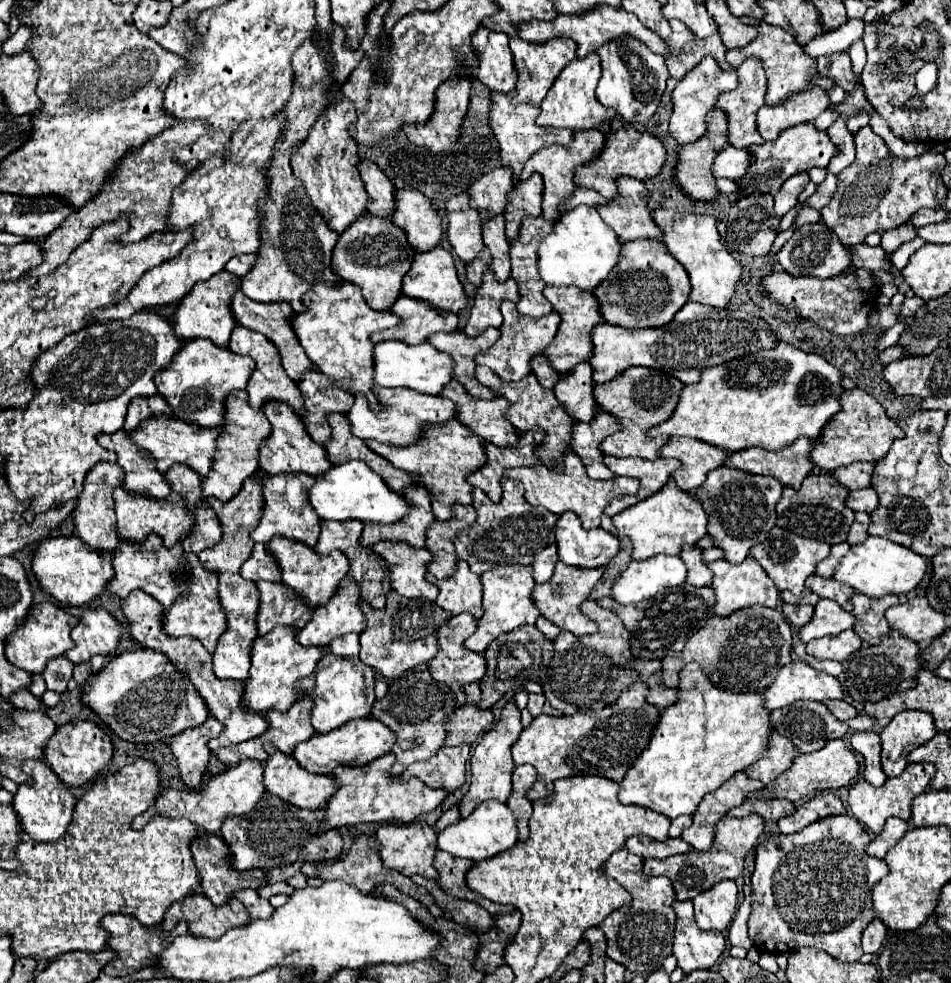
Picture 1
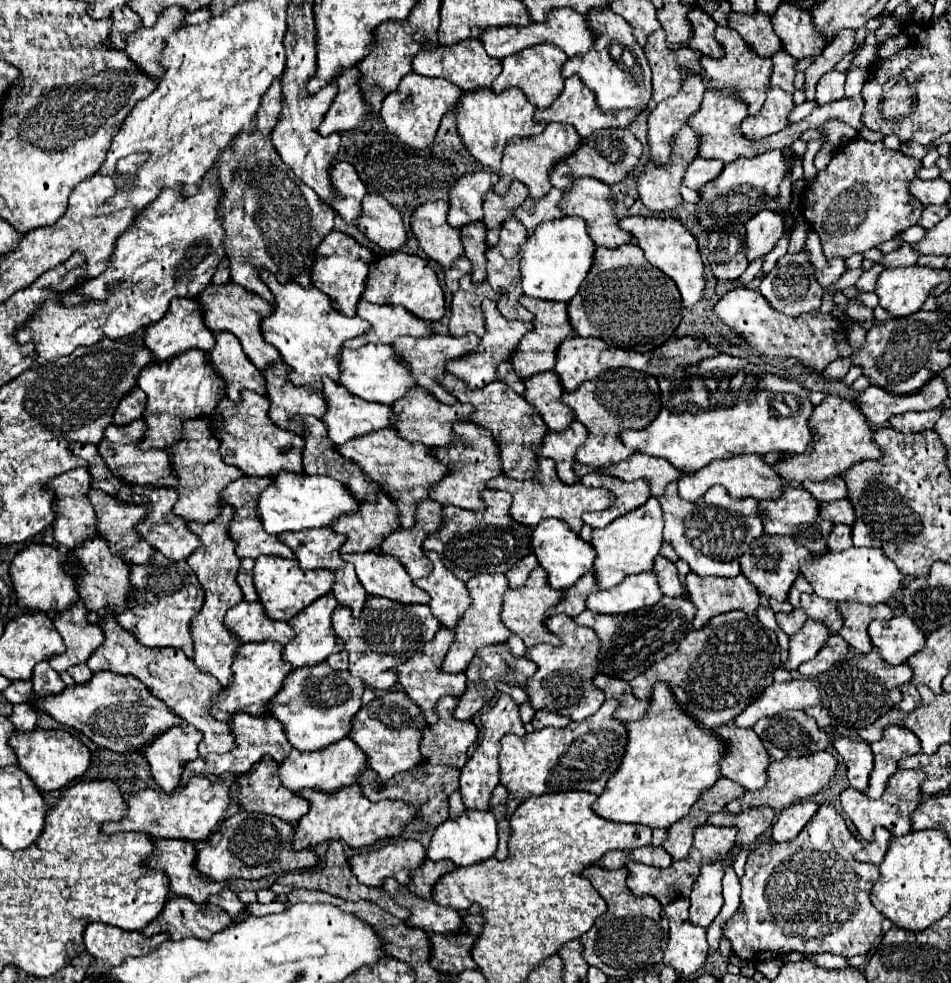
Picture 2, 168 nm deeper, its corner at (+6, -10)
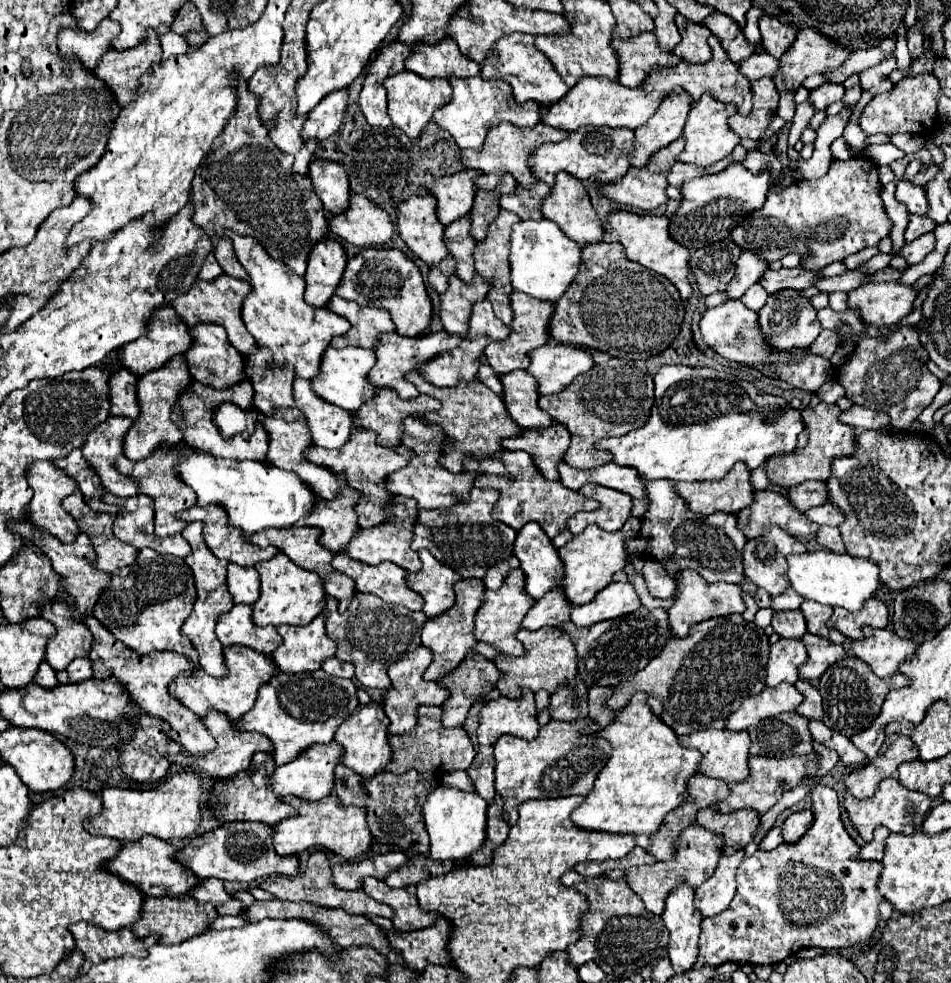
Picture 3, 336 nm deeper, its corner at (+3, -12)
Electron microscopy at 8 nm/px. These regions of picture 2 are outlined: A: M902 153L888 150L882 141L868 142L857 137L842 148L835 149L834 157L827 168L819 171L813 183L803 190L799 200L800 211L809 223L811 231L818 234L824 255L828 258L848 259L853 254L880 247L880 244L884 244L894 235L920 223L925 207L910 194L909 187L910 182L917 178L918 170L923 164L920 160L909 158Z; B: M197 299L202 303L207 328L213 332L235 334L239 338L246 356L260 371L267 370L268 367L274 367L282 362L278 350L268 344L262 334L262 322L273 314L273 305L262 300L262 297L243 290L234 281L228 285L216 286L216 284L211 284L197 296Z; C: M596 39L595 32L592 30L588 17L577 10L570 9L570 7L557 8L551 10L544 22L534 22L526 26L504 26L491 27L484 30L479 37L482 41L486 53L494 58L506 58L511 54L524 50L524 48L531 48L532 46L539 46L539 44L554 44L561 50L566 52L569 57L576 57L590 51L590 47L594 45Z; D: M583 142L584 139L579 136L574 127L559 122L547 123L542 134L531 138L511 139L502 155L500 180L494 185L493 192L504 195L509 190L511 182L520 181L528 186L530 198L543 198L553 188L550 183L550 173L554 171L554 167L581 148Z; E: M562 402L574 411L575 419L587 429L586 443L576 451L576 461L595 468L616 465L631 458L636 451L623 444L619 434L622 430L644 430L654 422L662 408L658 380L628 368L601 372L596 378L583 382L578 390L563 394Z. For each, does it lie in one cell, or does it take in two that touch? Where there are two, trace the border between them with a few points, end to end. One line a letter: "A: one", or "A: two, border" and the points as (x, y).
A: one
B: one
C: one
D: one
E: one

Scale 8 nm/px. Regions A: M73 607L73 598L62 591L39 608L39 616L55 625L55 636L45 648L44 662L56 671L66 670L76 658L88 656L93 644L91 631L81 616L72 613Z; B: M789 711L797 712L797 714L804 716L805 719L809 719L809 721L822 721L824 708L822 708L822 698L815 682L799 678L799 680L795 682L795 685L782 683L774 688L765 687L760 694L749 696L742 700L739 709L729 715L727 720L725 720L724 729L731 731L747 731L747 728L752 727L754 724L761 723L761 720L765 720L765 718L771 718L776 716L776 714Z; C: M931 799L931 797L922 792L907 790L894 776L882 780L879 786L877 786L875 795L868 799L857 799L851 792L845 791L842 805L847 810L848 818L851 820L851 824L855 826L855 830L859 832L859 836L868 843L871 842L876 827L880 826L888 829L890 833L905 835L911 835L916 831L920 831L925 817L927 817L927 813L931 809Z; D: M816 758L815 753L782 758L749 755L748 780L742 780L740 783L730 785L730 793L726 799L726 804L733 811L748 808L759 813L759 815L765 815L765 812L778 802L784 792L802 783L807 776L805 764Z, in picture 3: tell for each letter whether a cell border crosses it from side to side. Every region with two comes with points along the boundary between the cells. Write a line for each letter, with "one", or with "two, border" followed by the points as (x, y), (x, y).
A: one
B: two, border (794, 685), (803, 697), (794, 710)
C: one
D: one

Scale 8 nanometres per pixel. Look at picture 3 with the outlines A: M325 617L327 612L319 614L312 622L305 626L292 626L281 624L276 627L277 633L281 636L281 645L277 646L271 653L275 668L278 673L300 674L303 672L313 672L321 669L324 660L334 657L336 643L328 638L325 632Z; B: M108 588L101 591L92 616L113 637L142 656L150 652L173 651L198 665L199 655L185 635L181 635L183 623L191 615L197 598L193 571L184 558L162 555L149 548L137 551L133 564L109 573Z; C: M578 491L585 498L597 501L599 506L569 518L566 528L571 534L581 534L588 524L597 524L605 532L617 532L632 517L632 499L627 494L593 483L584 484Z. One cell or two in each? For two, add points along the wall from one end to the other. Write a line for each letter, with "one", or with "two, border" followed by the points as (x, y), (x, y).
A: one
B: one
C: one

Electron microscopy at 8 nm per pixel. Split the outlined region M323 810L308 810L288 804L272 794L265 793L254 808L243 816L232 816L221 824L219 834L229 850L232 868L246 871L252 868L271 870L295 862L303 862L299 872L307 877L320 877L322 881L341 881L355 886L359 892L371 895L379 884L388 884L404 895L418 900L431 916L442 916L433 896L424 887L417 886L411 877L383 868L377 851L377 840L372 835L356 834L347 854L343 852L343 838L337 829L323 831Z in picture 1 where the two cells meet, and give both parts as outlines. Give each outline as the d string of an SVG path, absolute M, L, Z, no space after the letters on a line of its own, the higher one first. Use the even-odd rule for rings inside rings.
M265 793L254 808L243 816L232 816L221 824L219 834L229 850L232 868L246 871L252 868L271 870L295 862L326 863L343 852L343 838L337 829L323 831L323 810L308 810L288 804Z
M358 833L354 839L354 844L350 846L350 850L348 850L347 854L341 854L338 858L326 861L326 863L302 863L299 872L305 874L307 877L320 877L322 881L346 882L346 884L355 886L359 892L366 895L371 895L371 892L375 891L375 888L377 888L379 884L388 884L394 889L397 889L397 891L404 893L404 895L411 896L413 900L418 900L428 909L431 916L442 916L440 907L436 905L433 896L430 895L424 887L417 886L417 884L411 880L411 877L406 877L398 872L388 871L388 869L383 868L377 847L377 840L374 840L372 835L366 836Z

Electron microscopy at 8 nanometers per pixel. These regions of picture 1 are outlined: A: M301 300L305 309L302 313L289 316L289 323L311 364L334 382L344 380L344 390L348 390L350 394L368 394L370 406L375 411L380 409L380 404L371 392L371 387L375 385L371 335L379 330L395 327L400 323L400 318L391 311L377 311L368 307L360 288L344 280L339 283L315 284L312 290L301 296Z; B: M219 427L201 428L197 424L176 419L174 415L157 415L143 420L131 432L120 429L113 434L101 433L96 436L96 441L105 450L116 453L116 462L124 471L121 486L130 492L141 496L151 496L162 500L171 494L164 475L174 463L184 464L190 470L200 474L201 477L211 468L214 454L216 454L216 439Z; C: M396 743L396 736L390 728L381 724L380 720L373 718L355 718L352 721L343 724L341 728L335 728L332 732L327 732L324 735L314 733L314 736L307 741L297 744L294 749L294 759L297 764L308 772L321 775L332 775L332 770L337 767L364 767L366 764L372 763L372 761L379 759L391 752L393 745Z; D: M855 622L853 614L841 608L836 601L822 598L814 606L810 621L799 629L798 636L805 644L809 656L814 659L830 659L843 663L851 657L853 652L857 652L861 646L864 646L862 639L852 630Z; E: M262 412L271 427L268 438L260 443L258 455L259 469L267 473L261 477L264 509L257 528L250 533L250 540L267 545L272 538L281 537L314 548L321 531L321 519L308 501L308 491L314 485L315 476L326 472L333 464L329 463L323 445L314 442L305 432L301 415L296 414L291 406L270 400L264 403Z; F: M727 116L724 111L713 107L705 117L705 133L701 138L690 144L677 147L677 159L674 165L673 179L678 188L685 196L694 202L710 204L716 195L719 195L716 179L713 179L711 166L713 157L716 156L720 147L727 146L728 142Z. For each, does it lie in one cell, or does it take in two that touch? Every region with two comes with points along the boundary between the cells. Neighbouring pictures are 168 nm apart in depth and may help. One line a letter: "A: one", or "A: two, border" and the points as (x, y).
A: one
B: two, border (128, 433), (128, 437), (153, 459), (154, 467), (162, 474)
C: one
D: two, border (851, 629), (844, 629), (835, 635), (824, 635), (811, 639), (805, 644)
E: two, border (267, 475), (296, 471), (307, 473), (313, 478)
F: one

